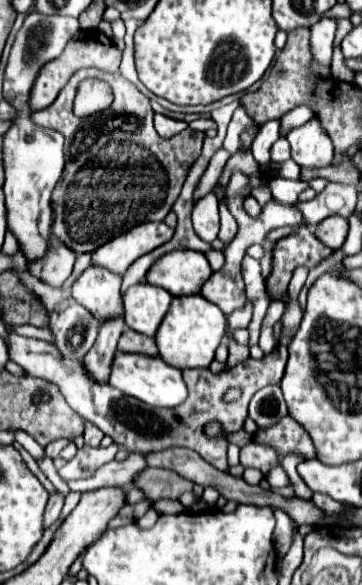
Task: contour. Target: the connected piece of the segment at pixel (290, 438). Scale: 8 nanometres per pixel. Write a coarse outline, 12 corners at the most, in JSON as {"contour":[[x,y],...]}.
{"contour":[[289,416],[253,440],[281,458],[299,452],[315,458],[309,434]]}

